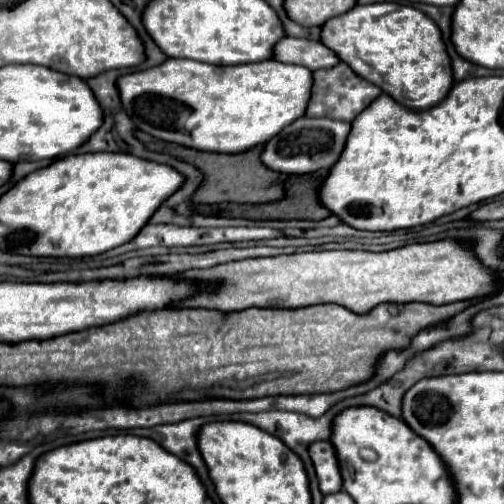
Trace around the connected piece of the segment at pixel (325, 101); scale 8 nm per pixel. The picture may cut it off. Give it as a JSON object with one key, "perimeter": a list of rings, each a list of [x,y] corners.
{"perimeter":[[[339,62],[333,68],[313,72],[311,98],[309,98],[305,116],[325,116],[325,118],[333,118],[333,120],[353,122],[355,116],[361,114],[379,94],[381,94],[381,90],[375,84],[365,82],[349,66],[345,66],[345,62]]]}

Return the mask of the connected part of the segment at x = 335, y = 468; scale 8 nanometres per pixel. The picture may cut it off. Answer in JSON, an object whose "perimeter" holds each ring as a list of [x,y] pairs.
{"perimeter":[[[313,442],[313,446],[309,446],[309,456],[317,472],[321,494],[333,494],[341,490],[341,472],[331,442]]]}

